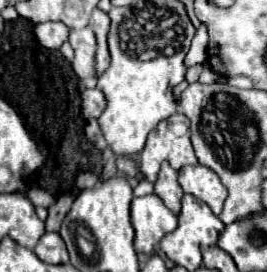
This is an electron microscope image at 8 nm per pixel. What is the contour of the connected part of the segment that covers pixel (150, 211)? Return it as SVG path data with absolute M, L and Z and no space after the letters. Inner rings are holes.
M145 195L131 201L131 225L135 229L135 251L151 255L157 251L161 237L177 227L177 217L157 195Z

